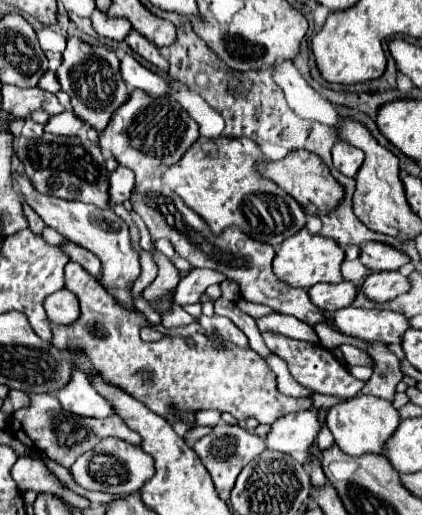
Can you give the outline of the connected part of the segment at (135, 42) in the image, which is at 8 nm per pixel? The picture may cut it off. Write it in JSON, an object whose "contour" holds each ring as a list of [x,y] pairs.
{"contour":[[[135,30],[125,38],[125,42],[131,46],[131,50],[133,52],[137,52],[139,56],[143,56],[147,62],[151,62],[153,66],[157,66],[157,68],[161,68],[161,70],[169,70],[169,62],[159,54],[159,50],[157,50],[157,46],[153,44],[153,42],[149,42],[147,38],[143,38],[141,34],[137,34]]]}

